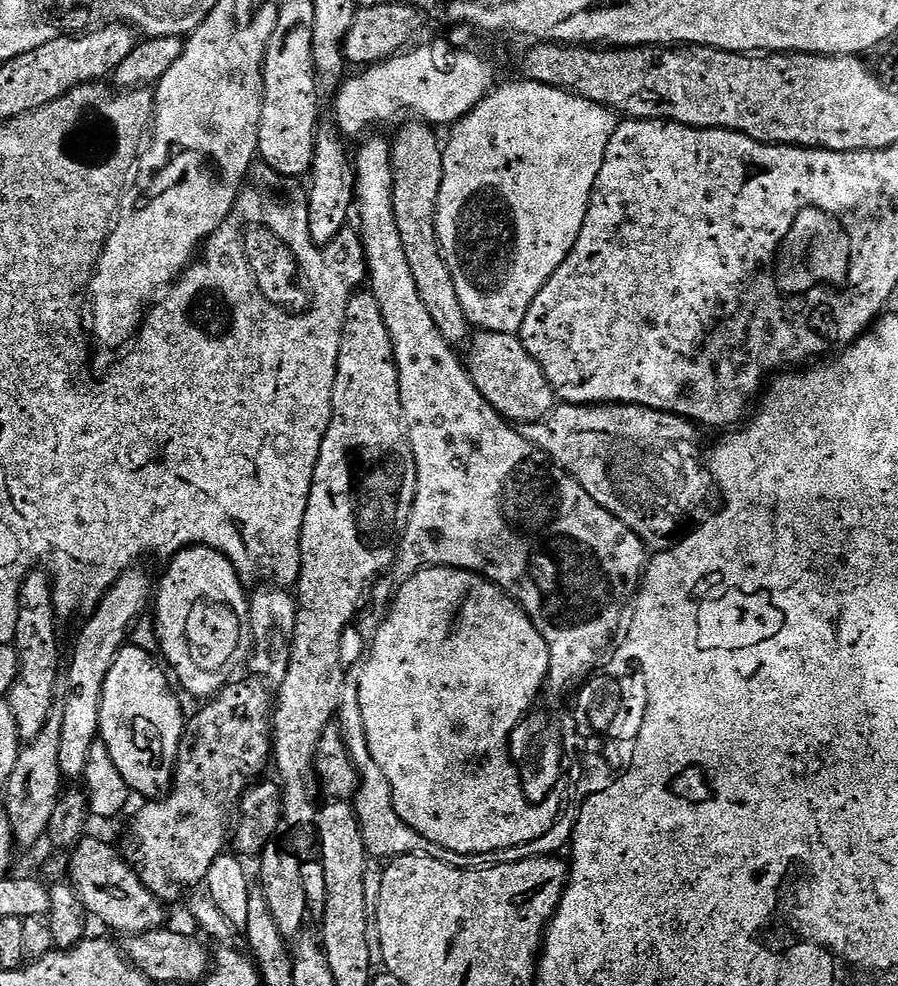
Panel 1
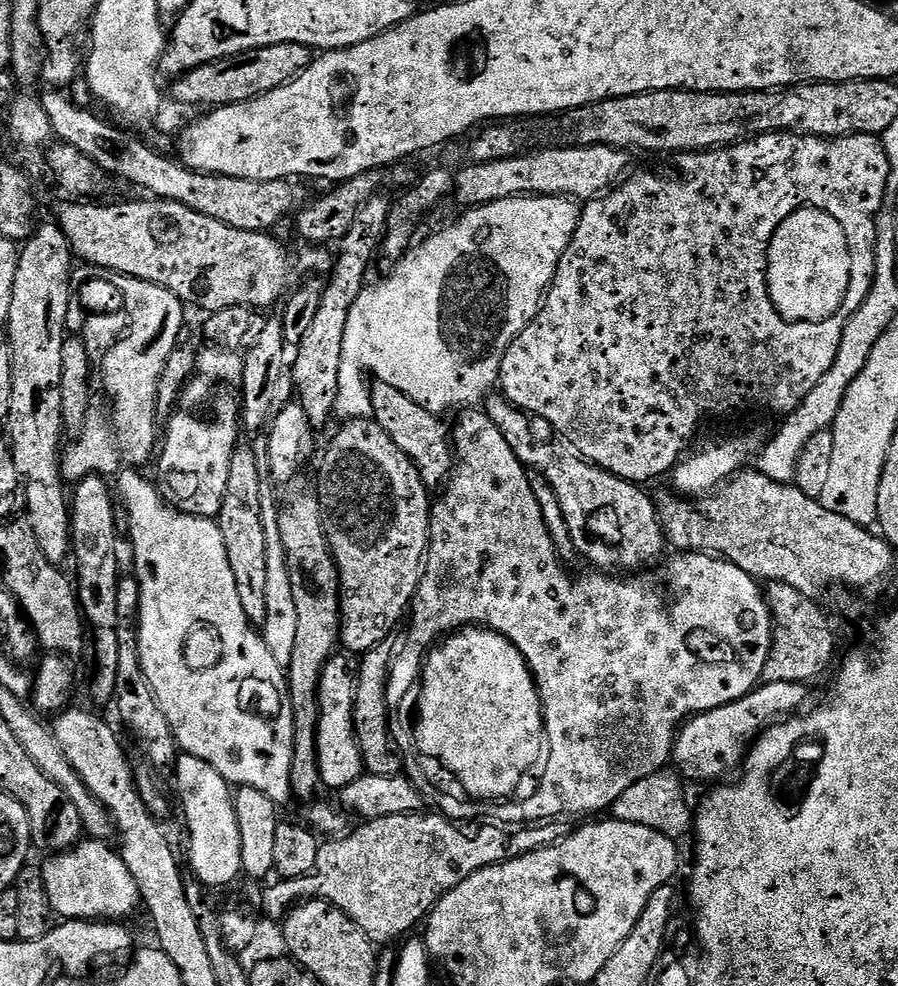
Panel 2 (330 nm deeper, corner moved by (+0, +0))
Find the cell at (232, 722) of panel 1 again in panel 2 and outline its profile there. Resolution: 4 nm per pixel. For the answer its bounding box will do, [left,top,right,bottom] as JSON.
[316,654,366,790]

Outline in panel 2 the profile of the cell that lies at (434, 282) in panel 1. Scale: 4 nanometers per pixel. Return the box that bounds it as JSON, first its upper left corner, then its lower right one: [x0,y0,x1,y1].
[482,394,666,574]

